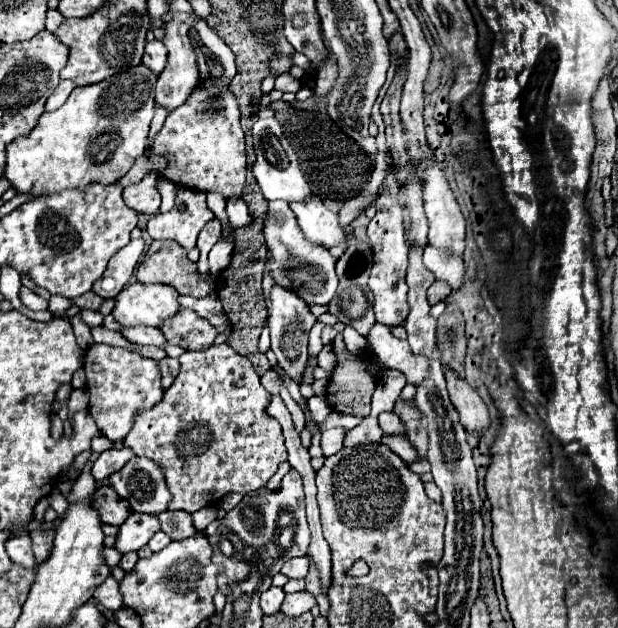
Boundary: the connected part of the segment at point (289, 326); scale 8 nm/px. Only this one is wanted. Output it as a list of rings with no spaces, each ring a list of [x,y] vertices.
[[[273,283],[269,295],[269,317],[267,317],[267,327],[271,331],[271,349],[279,361],[279,367],[295,381],[299,381],[299,375],[307,363],[307,341],[315,321],[317,319],[309,311],[309,305],[299,295],[295,295],[291,289],[281,287],[279,283]]]

